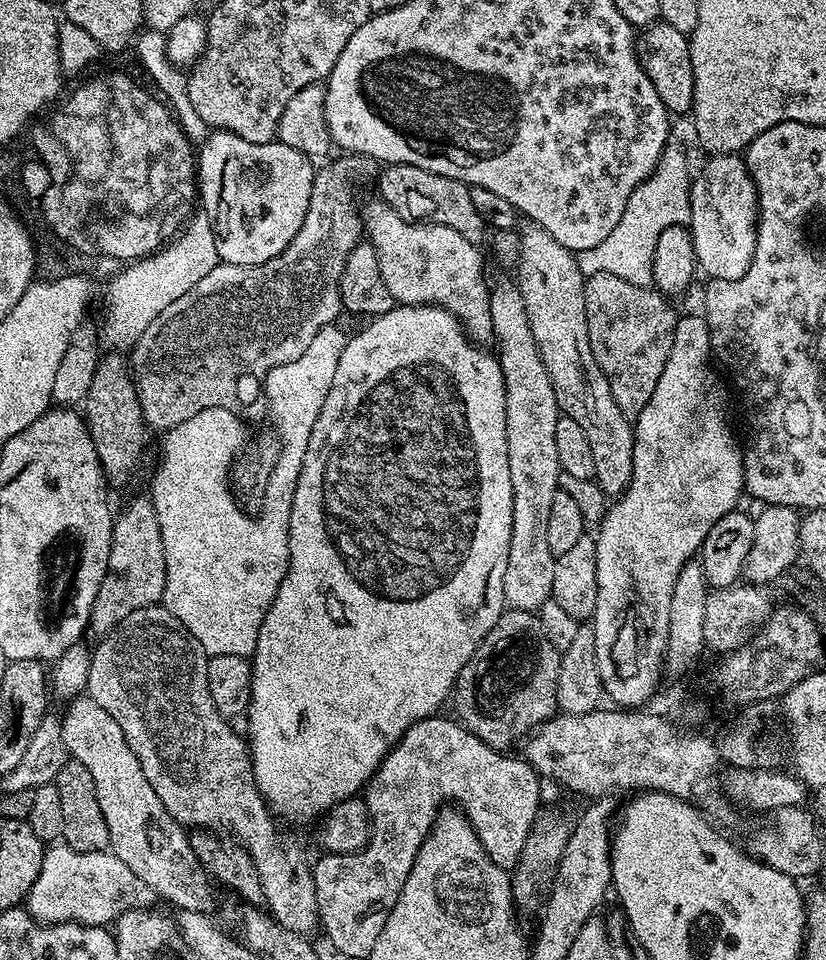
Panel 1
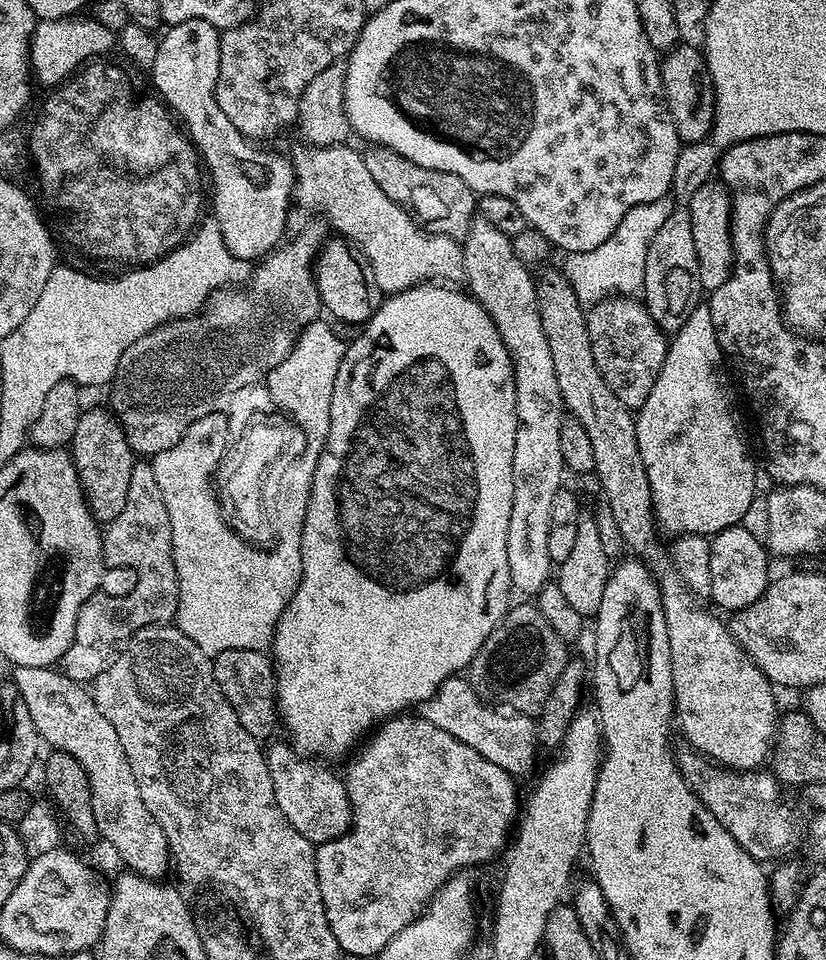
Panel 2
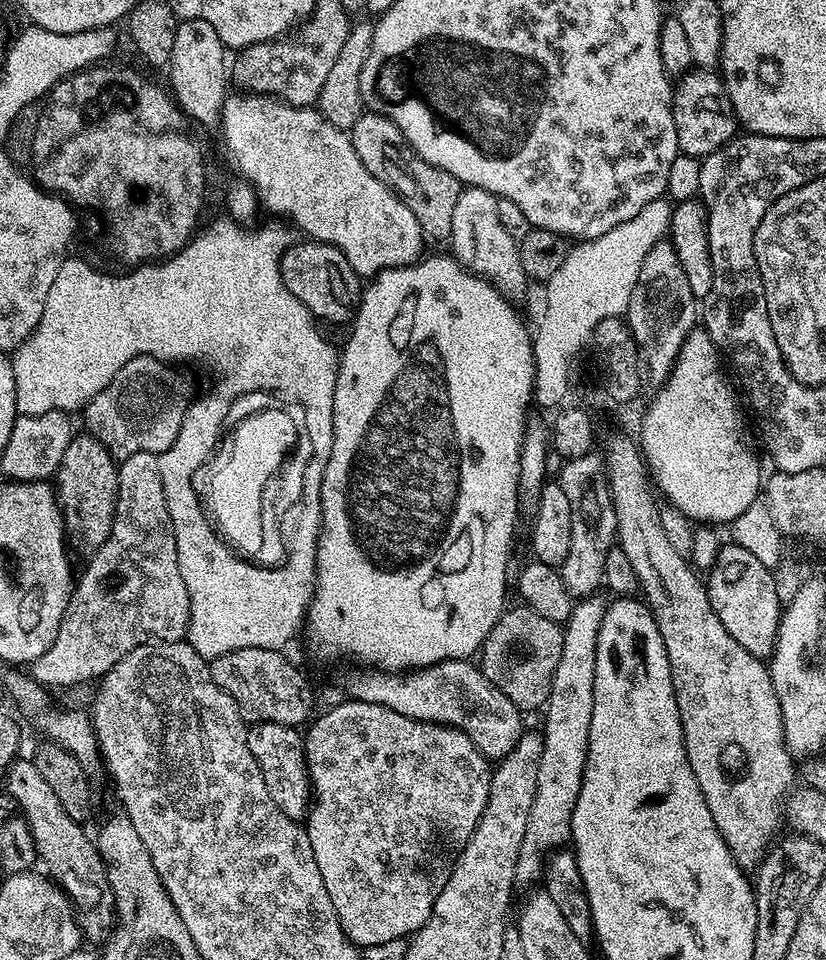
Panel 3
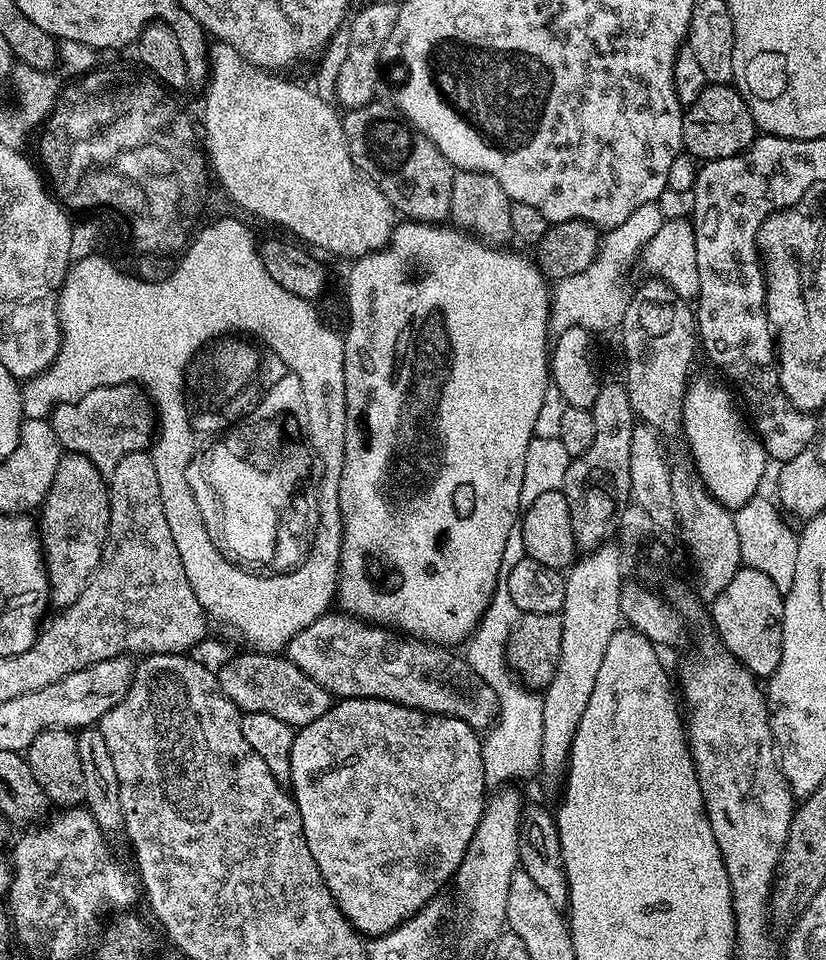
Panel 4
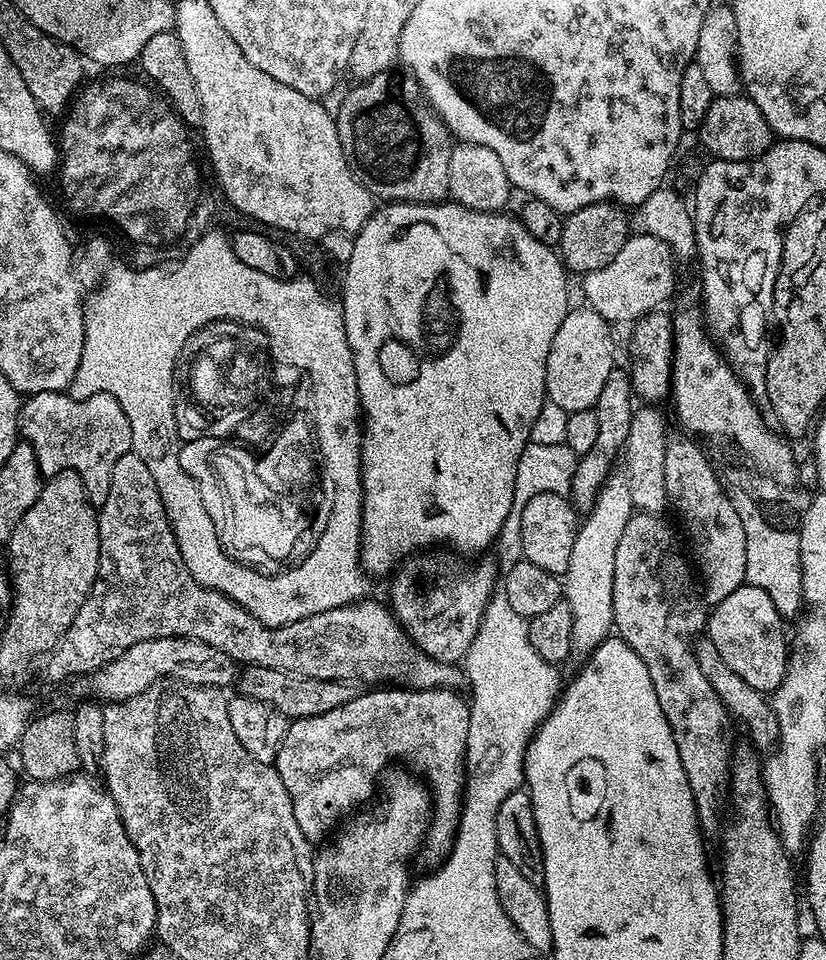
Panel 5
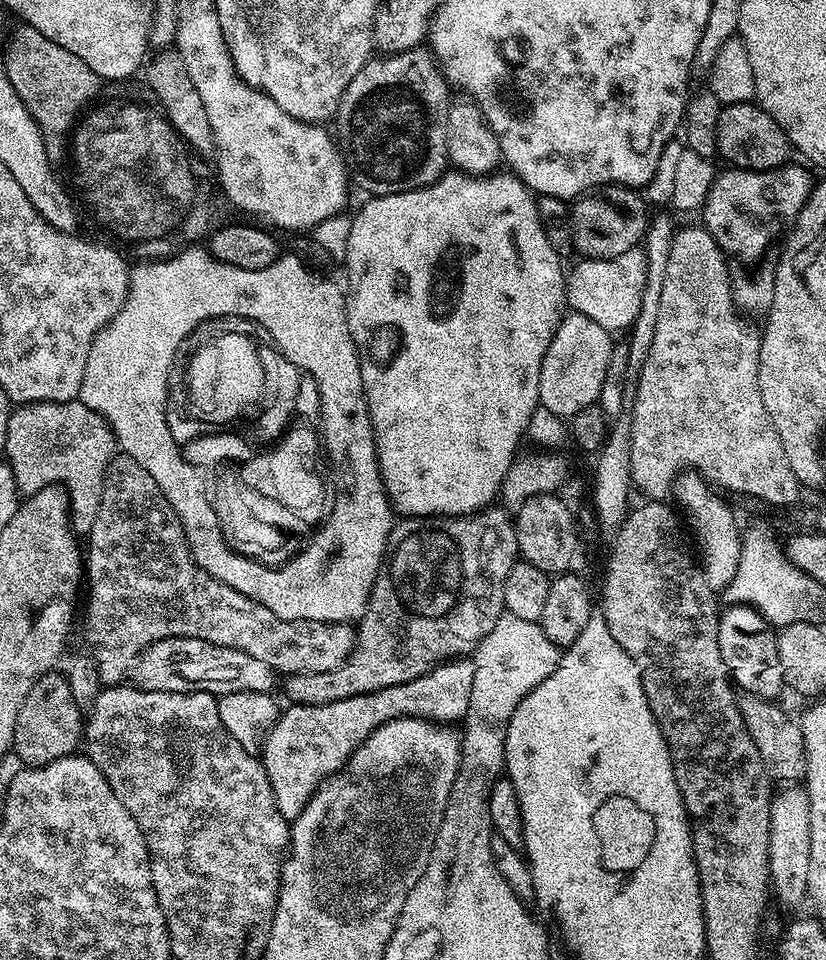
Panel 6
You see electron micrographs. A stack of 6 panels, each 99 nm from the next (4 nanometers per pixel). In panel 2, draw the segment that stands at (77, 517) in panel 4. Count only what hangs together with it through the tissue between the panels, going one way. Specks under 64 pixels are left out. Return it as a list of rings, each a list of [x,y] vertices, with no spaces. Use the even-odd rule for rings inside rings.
[[[107,407],[81,411],[78,426],[74,426],[70,455],[78,470],[88,509],[98,522],[118,518],[122,506],[126,506],[126,490],[130,490],[130,470],[138,462],[126,438],[124,428],[116,421]]]

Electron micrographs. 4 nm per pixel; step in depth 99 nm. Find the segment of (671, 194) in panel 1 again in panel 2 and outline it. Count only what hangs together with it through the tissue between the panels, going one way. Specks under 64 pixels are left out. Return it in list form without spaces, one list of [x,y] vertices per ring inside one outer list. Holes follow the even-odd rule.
[[[668,198],[634,206],[602,246],[585,252],[570,252],[563,257],[562,271],[582,305],[591,306],[613,296],[635,297],[641,291],[647,244],[661,229],[662,222],[669,218],[673,207],[673,201]]]

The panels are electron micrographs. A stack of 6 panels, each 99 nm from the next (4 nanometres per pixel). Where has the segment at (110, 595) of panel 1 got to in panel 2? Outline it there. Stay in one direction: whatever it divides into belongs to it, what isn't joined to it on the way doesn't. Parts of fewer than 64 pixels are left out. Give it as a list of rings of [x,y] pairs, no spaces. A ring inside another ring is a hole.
[[[137,462],[130,470],[130,490],[126,490],[126,506],[122,506],[118,518],[107,521],[102,535],[105,565],[109,569],[129,568],[136,575],[136,581],[133,582],[132,589],[122,593],[121,596],[107,596],[107,591],[101,590],[84,603],[82,610],[78,610],[74,638],[58,664],[65,675],[81,682],[91,682],[98,674],[102,674],[102,670],[108,667],[108,661],[117,651],[118,645],[129,640],[138,630],[151,624],[166,624],[176,619],[178,578],[172,557],[170,514],[166,514],[166,506],[162,502],[162,490],[158,490],[158,482],[154,478],[151,463]]]

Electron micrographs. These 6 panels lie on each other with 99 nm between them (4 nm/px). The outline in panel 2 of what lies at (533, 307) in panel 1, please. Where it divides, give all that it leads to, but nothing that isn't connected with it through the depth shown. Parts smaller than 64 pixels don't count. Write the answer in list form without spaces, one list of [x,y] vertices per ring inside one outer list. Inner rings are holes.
[[[544,270],[539,273],[536,280],[536,301],[538,302],[538,310],[542,318],[542,330],[546,330],[546,343],[550,345],[550,354],[554,358],[554,375],[558,377],[558,390],[560,397],[564,403],[567,415],[573,420],[582,422],[583,428],[586,430],[586,435],[590,437],[590,442],[594,446],[594,466],[596,471],[594,473],[595,479],[600,479],[600,488],[604,491],[603,503],[613,511],[614,519],[618,524],[618,531],[622,534],[624,539],[624,547],[633,557],[647,558],[652,569],[652,574],[657,586],[660,588],[660,610],[666,616],[666,634],[668,635],[668,666],[670,669],[670,696],[674,701],[674,716],[680,719],[680,728],[684,731],[684,736],[688,739],[687,747],[700,753],[701,756],[712,761],[713,764],[735,770],[738,772],[750,772],[761,767],[760,764],[769,759],[770,753],[774,748],[774,741],[776,739],[776,729],[778,727],[778,711],[776,712],[776,696],[774,693],[774,685],[764,677],[764,671],[756,665],[754,661],[746,654],[746,650],[742,650],[740,643],[732,637],[731,632],[728,631],[728,625],[722,619],[719,620],[715,616],[715,611],[707,612],[703,608],[701,601],[698,597],[690,591],[680,580],[678,573],[673,568],[673,563],[670,559],[669,553],[666,548],[656,541],[656,531],[658,525],[656,523],[656,513],[652,510],[652,491],[650,490],[650,482],[646,474],[646,466],[642,462],[642,454],[638,450],[638,434],[636,433],[636,417],[626,407],[622,406],[622,402],[618,402],[618,398],[614,398],[614,390],[610,390],[610,386],[606,386],[606,382],[602,378],[602,374],[598,370],[598,366],[594,362],[594,354],[590,350],[590,334],[588,333],[588,318],[586,315],[585,307],[580,303],[580,300],[574,294],[574,290],[570,286],[570,282],[565,278],[563,271],[556,270],[556,272],[548,272]]]

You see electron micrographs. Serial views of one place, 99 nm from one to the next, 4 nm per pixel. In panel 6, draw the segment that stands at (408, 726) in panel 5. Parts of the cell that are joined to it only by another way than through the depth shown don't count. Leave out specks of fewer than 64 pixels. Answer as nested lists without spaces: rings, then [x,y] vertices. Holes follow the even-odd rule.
[[[457,658],[432,668],[410,682],[370,694],[358,694],[354,698],[342,698],[342,702],[326,702],[318,706],[292,704],[285,707],[262,749],[264,769],[270,778],[278,810],[288,821],[296,820],[316,789],[332,773],[339,772],[350,753],[386,722],[403,716],[437,722],[463,721],[468,714],[473,686],[474,666],[471,659]]]

